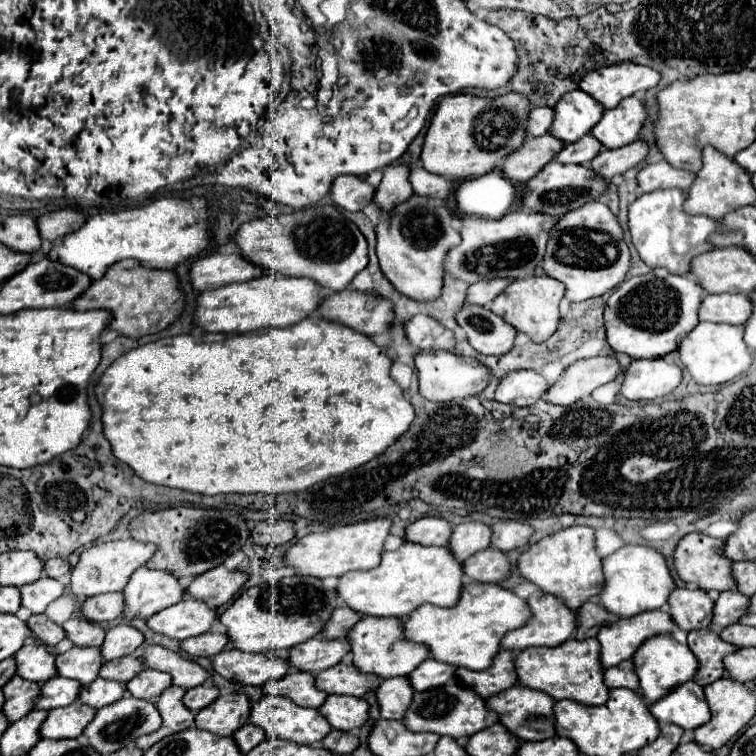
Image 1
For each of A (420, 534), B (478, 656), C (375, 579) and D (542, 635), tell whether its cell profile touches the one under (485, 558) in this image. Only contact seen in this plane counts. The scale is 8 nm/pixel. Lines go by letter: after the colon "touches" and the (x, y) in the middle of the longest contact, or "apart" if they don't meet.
A: apart
B: touches (483, 582)
C: touches (463, 571)
D: apart

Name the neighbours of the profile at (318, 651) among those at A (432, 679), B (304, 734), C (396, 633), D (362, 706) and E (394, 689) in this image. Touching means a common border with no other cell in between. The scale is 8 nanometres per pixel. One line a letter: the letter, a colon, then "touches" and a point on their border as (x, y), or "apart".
A: apart
B: apart
C: touches (350, 645)
D: apart
E: apart

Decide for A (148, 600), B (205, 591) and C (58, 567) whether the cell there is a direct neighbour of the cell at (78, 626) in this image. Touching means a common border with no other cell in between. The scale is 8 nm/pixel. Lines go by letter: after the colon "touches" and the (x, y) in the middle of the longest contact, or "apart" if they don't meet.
A: apart
B: apart
C: apart

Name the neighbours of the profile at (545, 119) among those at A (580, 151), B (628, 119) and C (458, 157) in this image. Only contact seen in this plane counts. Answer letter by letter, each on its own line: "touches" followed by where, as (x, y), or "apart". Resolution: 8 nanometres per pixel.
A: apart
B: apart
C: touches (526, 123)

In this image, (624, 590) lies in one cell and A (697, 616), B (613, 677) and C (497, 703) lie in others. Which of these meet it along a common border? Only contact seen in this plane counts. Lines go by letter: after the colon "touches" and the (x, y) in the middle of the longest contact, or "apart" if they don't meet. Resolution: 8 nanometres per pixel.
A: touches (668, 597)
B: apart
C: apart

